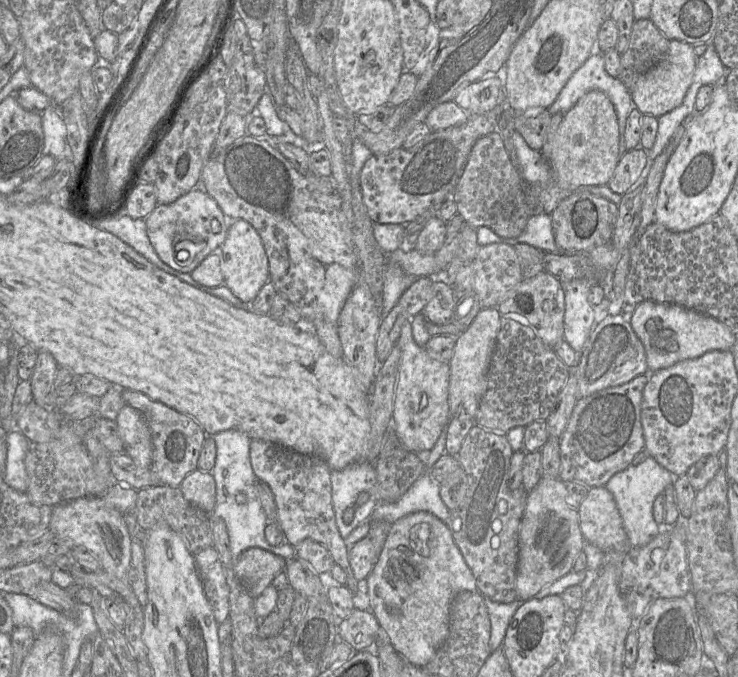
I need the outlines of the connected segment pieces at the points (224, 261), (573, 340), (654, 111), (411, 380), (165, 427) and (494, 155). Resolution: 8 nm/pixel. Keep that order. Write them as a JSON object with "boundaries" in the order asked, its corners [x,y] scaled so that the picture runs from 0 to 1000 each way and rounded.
{"boundaries":[[[[321,323],[309,338],[299,363],[299,400],[304,421],[333,451],[339,451],[352,427],[364,415],[364,387],[355,355],[346,337],[333,325]]],[[[793,411],[762,418],[766,433],[764,501],[786,524],[810,474],[809,455],[802,453],[797,445],[805,419]]],[[[908,59],[902,81],[883,102],[873,108],[855,133],[859,158],[871,170],[890,174],[920,158],[938,123],[944,89],[939,66]]],[[[558,471],[551,473],[538,504],[543,516],[539,561],[535,575],[531,629],[543,656],[565,671],[583,666],[611,619],[607,594],[608,536],[584,529],[560,499]]],[[[167,575],[165,588],[172,598],[186,604],[201,626],[207,660],[206,694],[217,715],[244,719],[249,706],[268,691],[268,677],[280,641],[260,616],[207,591],[192,579]]],[[[668,194],[642,211],[611,292],[619,303],[619,316],[625,318],[636,334],[645,338],[659,334],[680,352],[699,352],[711,340],[718,322],[711,279],[678,196]]]]}

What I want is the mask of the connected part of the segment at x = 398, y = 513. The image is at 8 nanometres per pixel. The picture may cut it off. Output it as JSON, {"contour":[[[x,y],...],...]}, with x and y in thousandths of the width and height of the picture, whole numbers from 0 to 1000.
{"contour":[[[576,697],[565,708],[551,727],[535,742],[515,742],[501,762],[505,768],[522,770],[527,774],[562,756],[576,755],[604,771],[610,753],[596,733],[596,712]]]}

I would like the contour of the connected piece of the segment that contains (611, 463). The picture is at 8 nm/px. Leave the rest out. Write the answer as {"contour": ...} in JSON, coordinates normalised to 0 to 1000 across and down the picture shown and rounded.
{"contour":[[[879,551],[870,552],[848,567],[782,589],[757,647],[757,706],[763,712],[787,712],[799,721],[820,718],[833,700],[851,691],[860,674],[874,663],[869,607],[871,576],[878,561]]]}

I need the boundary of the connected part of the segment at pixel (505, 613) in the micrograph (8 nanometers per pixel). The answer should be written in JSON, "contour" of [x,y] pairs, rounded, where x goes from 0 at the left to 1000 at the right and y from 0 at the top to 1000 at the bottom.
{"contour":[[[656,883],[664,920],[665,935],[663,956],[665,965],[682,954],[684,936],[691,922],[694,911],[701,900],[709,892],[710,888],[699,885],[698,888],[684,892],[669,889],[661,883]]]}

